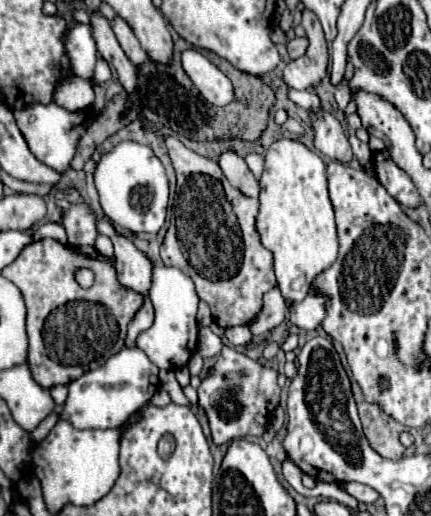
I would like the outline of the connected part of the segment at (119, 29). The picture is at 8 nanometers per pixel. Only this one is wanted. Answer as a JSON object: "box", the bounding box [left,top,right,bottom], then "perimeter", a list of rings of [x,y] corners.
{"box":[112,16,146,66],"perimeter":[[[116,16],[116,20],[112,22],[112,30],[114,30],[116,40],[120,42],[122,50],[126,52],[126,56],[128,56],[136,66],[142,66],[142,64],[146,62],[146,52],[140,48],[140,42],[138,42],[138,38],[134,36],[132,28],[130,28],[120,16]]]}

